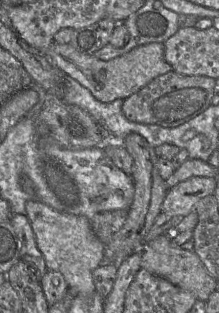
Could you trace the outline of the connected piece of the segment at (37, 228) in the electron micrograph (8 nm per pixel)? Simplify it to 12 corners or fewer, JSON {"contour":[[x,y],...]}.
{"contour":[[25,208],[47,269],[91,297],[105,245],[89,219]]}

